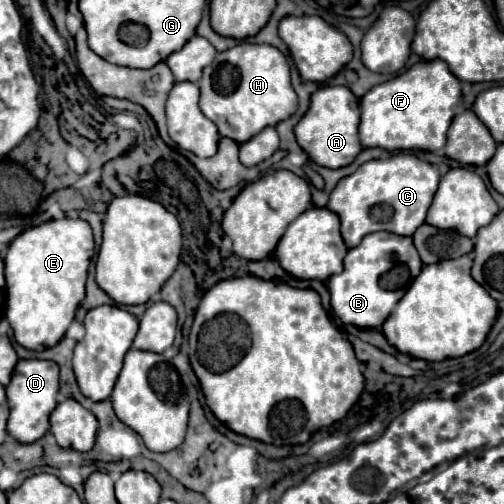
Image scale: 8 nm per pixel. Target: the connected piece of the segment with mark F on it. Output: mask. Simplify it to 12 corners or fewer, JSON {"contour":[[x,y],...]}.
{"contour":[[420,61],[362,99],[360,143],[438,151],[460,79]]}

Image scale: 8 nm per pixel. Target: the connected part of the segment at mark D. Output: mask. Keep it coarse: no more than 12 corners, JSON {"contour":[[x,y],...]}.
{"contour":[[18,361],[6,387],[8,433],[38,441],[58,397],[58,365]]}

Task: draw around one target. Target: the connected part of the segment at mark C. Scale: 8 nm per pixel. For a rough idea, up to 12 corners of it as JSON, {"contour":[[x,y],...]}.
{"contour":[[412,153],[360,165],[326,207],[356,247],[412,237],[440,173]]}

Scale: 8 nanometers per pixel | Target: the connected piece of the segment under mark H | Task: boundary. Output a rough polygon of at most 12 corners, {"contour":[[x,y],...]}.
{"contour":[[242,43],[200,79],[200,109],[244,143],[298,109],[286,57]]}

